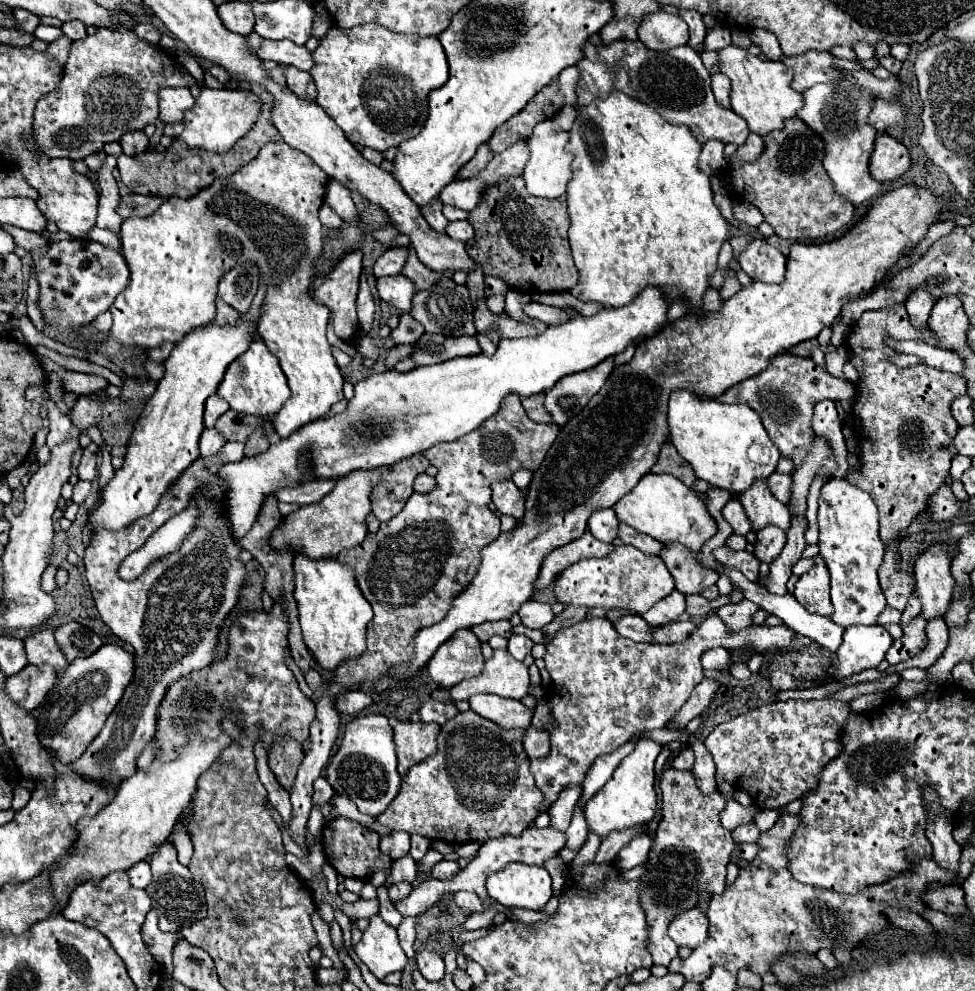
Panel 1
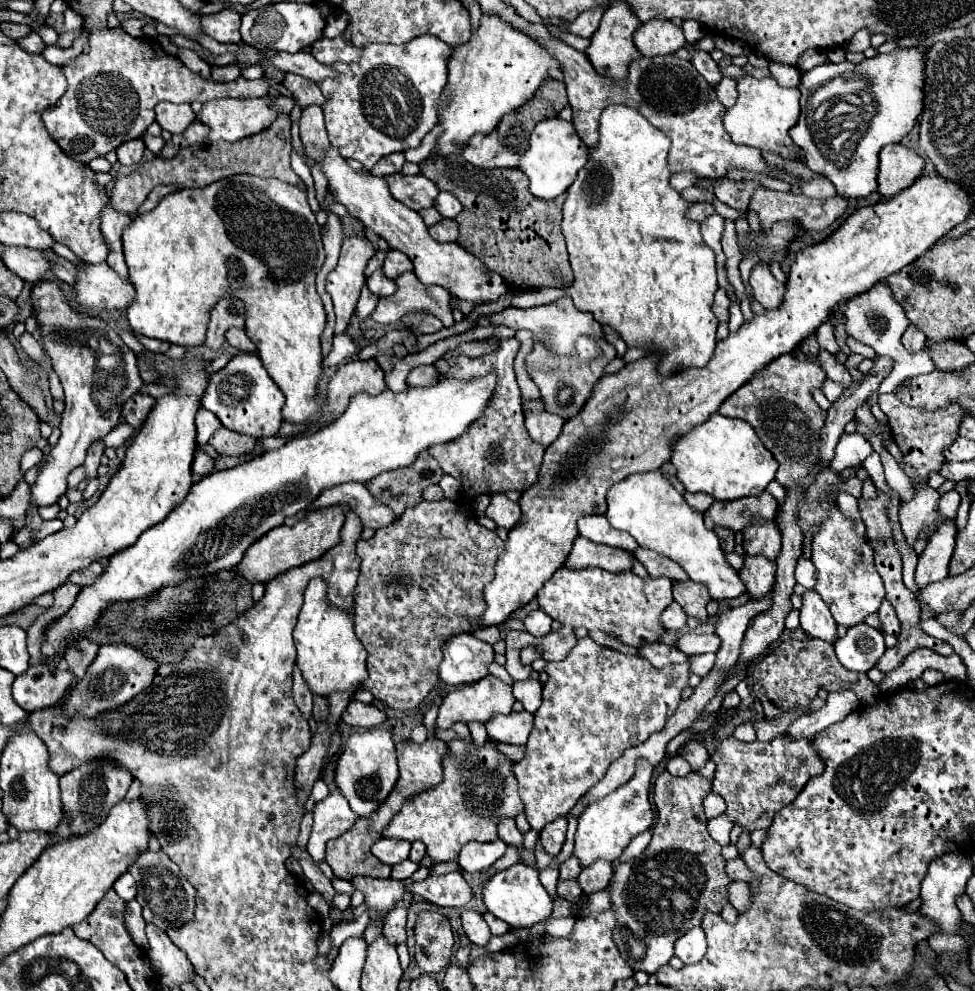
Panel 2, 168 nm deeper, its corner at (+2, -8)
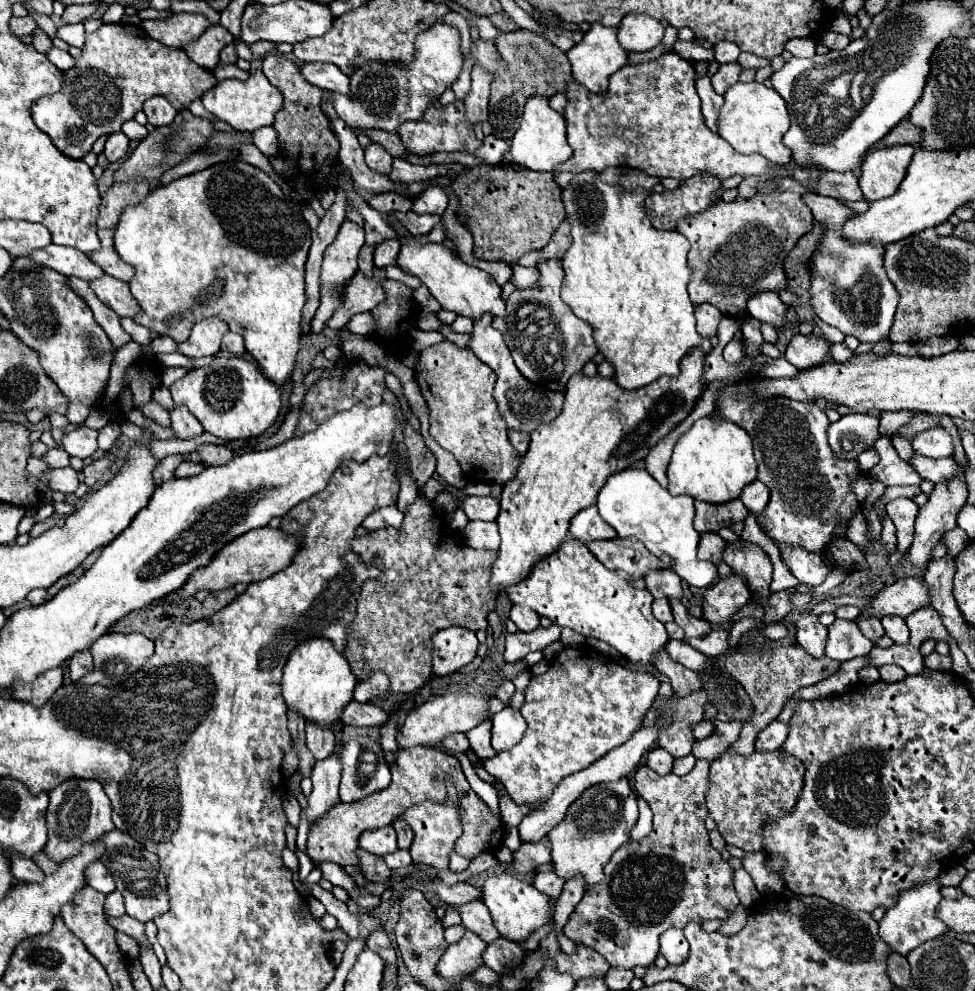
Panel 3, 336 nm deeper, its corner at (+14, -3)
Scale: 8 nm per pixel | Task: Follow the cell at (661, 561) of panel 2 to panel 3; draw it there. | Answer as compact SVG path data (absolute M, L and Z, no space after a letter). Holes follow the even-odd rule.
M656 569L650 571L646 577L646 589L652 593L654 599L680 599L682 597L682 585L680 577L672 569Z

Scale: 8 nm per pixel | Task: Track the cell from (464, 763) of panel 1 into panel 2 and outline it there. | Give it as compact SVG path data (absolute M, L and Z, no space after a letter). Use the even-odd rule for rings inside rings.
M450 740L448 742L448 754L442 758L444 768L444 780L438 786L432 786L420 794L414 794L410 800L404 802L398 814L390 820L388 828L384 828L384 838L396 838L396 840L420 840L426 844L426 854L434 862L446 862L456 860L458 852L464 844L476 840L476 842L494 842L498 840L498 824L502 818L516 818L524 812L524 804L518 796L518 780L514 774L514 762L508 760L492 740L486 740L480 748L472 740Z

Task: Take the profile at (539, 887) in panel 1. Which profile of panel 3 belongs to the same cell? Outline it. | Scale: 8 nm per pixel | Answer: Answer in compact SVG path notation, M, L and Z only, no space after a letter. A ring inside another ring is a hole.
M500 873L500 875L488 877L482 891L484 891L482 901L486 903L486 907L492 913L494 927L498 929L500 937L504 937L508 941L514 941L514 943L526 941L532 931L546 925L550 921L550 917L552 917L550 899L546 899L546 895L536 891L530 883L520 881L510 873Z

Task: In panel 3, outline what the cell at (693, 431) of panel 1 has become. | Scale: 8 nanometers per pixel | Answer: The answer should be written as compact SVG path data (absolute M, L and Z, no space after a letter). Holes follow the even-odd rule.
M708 417L698 419L674 445L674 453L668 465L668 491L672 495L690 495L692 499L704 501L704 503L728 503L732 499L738 499L742 489L756 479L756 461L752 453L752 439L748 433L734 425L732 421L712 421Z

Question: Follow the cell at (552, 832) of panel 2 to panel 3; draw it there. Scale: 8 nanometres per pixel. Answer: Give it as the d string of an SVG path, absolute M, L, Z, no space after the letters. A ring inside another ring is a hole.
M548 837L536 841L536 843L524 843L514 851L514 859L510 867L520 875L530 875L536 871L538 865L550 863L550 847Z

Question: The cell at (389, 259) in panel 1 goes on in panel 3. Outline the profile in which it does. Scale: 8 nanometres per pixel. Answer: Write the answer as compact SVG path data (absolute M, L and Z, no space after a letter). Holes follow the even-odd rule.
M398 239L382 241L380 245L376 245L376 251L374 251L374 265L376 265L376 267L396 265L398 251L400 251L400 243L398 243Z

